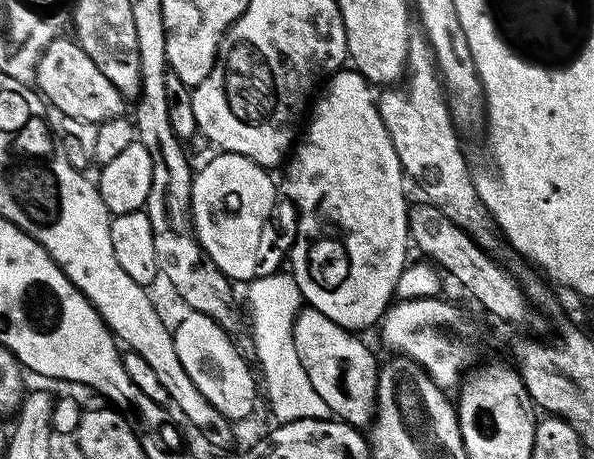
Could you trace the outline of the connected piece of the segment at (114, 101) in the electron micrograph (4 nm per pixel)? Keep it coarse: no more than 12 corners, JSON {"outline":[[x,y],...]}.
{"outline":[[55,39],[36,85],[58,113],[101,123],[125,98],[74,39]]}

